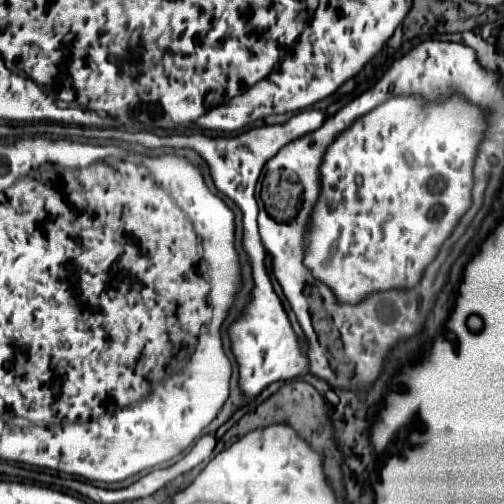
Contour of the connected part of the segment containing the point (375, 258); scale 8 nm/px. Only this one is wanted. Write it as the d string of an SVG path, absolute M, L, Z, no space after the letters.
M452 96L450 100L444 100L438 104L424 104L418 98L390 98L388 102L384 102L384 106L372 110L364 118L358 118L358 122L354 122L352 128L344 130L344 134L340 138L336 138L336 142L328 148L328 154L324 156L324 166L320 168L324 174L324 186L322 186L320 202L316 204L316 210L312 214L310 230L306 234L308 250L306 250L306 258L304 258L304 262L312 270L312 274L316 274L316 278L326 282L334 290L334 294L338 294L342 298L342 302L360 302L360 298L364 298L370 292L390 290L396 286L404 286L404 288L416 286L424 268L438 254L442 242L450 236L450 232L454 230L460 216L470 208L474 154L476 154L478 142L482 140L484 128L486 128L484 114L476 106L464 102L458 96Z

